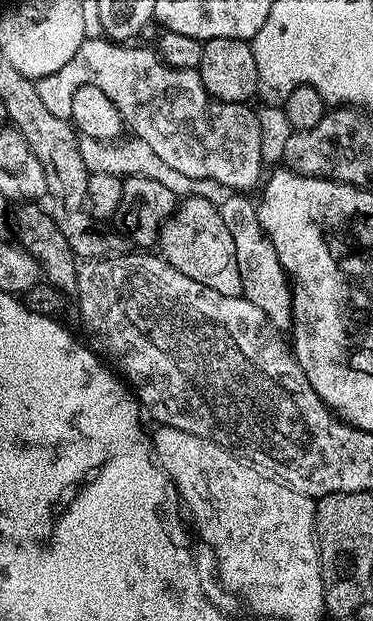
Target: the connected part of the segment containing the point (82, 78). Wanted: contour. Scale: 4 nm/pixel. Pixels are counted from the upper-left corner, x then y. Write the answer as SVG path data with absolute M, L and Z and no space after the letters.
M104 36L84 37L81 47L77 47L73 59L69 59L65 67L34 82L37 95L41 97L41 103L45 103L49 115L57 115L57 119L71 121L73 95L77 95L81 87L98 87L119 108L126 128L134 136L149 143L154 154L182 175L193 177L197 181L215 181L227 191L251 191L247 189L253 188L255 184L258 186L264 176L265 162L262 157L262 133L256 110L251 110L252 106L247 103L229 103L211 97L209 91L205 91L205 83L201 83L198 69L178 69L161 60L154 48L130 49L131 47L127 43L109 41Z

